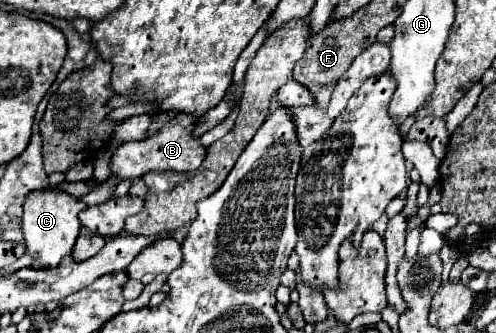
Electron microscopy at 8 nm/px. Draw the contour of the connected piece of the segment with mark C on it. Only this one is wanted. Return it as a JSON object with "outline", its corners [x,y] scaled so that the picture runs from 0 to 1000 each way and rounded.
{"outline":[[[71,571],[54,589],[54,607],[46,613],[46,709],[50,709],[50,763],[67,775],[67,805],[111,805],[119,787],[143,763],[147,733],[159,709],[163,673],[155,643],[171,625],[167,607],[155,595],[143,595],[131,577],[115,571]]]}

